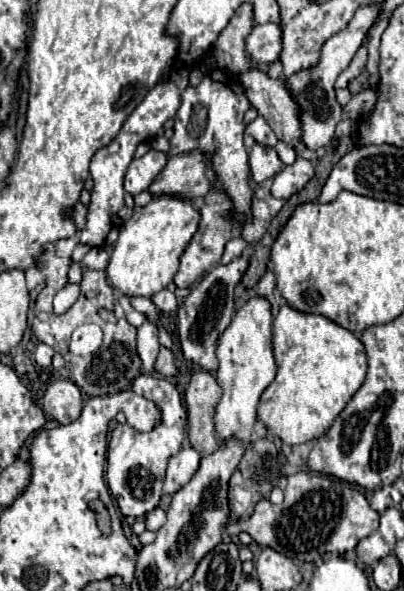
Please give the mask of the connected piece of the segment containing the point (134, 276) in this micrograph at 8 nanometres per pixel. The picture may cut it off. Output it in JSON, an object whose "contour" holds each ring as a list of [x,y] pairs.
{"contour":[[[159,194],[147,206],[137,208],[133,216],[123,222],[113,246],[107,266],[109,282],[125,296],[151,296],[167,288],[181,264],[185,246],[189,246],[193,234],[197,232],[199,220],[201,214],[193,208],[189,198],[173,198],[171,194]]]}

